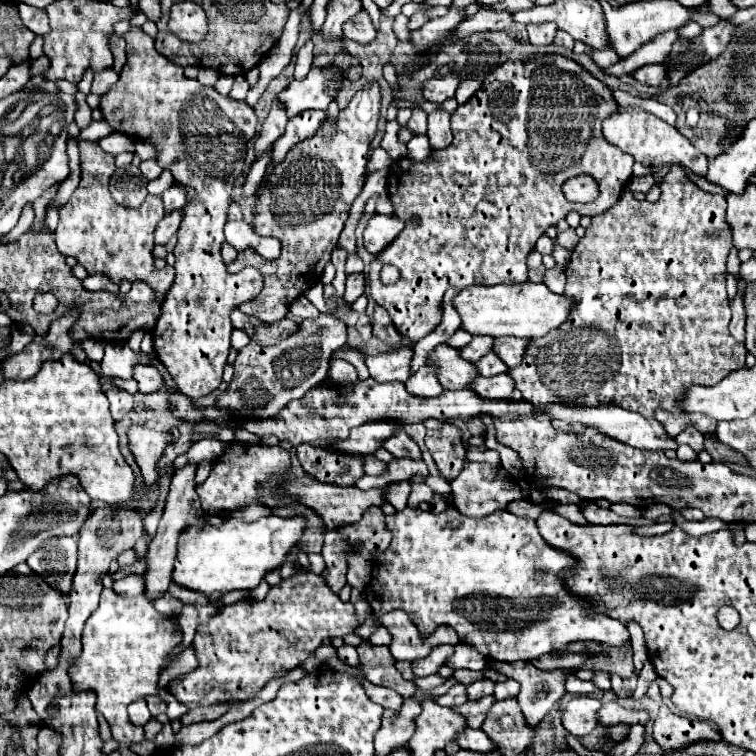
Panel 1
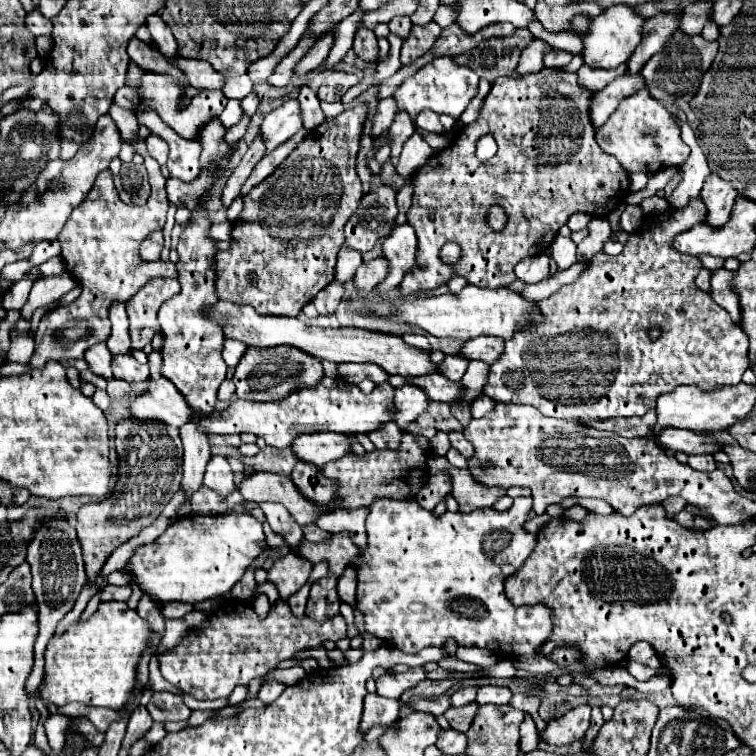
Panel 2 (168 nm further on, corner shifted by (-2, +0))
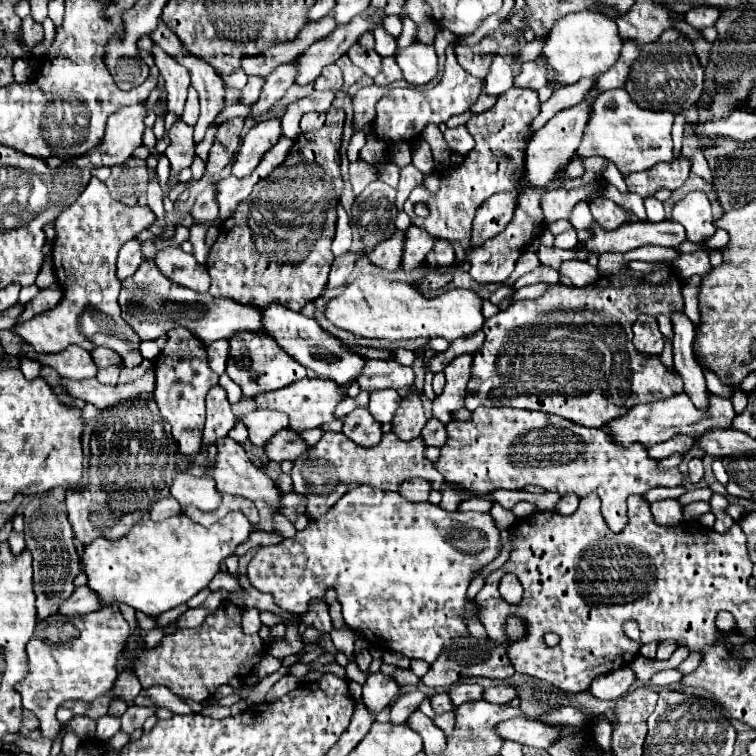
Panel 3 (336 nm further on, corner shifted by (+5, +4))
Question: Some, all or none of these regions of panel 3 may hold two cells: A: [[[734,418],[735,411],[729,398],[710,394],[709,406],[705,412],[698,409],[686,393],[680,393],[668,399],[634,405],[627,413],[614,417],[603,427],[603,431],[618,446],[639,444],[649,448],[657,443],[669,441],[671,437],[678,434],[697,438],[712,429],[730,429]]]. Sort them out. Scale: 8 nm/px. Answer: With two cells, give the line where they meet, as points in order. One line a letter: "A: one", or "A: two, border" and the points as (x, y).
A: one

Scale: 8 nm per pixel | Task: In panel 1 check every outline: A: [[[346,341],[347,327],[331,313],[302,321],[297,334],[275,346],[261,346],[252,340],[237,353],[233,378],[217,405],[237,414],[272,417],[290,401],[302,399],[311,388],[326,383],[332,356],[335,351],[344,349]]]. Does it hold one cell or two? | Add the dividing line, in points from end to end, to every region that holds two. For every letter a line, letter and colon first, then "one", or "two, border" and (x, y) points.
A: one

